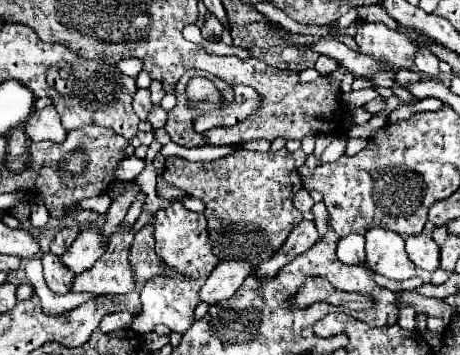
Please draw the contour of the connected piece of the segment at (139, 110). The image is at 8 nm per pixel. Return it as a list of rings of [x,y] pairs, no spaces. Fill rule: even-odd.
[[[139,89],[133,97],[133,109],[135,109],[135,113],[139,115],[141,121],[147,121],[147,115],[149,115],[151,107],[153,107],[153,103],[151,103],[149,89]]]

